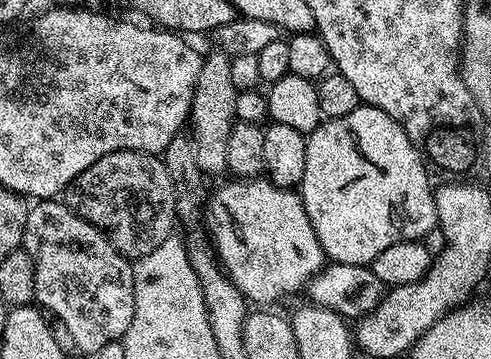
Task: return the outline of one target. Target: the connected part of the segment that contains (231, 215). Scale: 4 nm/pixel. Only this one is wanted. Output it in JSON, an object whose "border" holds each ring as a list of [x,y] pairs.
{"border":[[[228,179],[225,185],[218,186],[213,193],[211,190],[206,201],[207,217],[208,233],[212,236],[210,244],[224,272],[249,302],[257,301],[260,304],[257,306],[272,307],[275,301],[292,297],[299,289],[301,292],[326,264],[318,235],[314,235],[310,215],[306,215],[306,207],[299,192],[278,187],[270,180]]]}

